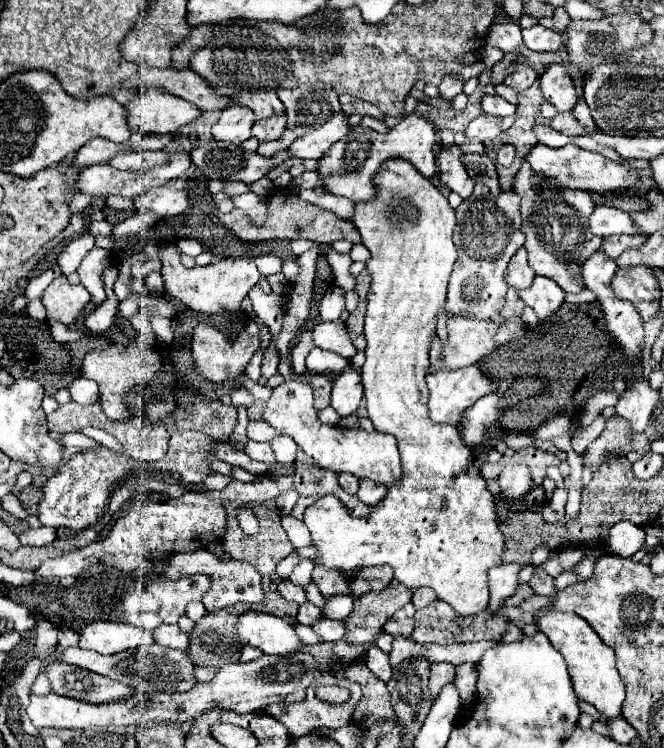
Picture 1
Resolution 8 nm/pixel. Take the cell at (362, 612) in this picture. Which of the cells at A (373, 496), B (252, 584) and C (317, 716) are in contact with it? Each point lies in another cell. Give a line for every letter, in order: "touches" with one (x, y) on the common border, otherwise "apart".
A: apart
B: apart
C: apart

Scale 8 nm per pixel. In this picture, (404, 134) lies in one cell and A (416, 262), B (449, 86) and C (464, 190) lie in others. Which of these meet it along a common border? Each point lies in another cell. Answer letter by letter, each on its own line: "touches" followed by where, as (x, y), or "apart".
A: touches (381, 166)
B: apart
C: touches (437, 164)

